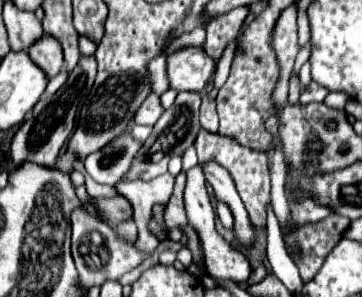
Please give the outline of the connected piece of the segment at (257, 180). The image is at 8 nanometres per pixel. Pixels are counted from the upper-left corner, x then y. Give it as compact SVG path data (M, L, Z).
M204 129L198 133L198 137L194 141L194 147L196 147L200 163L216 161L230 171L230 175L236 181L236 189L238 189L238 193L244 201L244 207L250 215L250 221L258 229L264 229L266 227L266 205L270 201L270 173L268 173L266 153L252 151L248 147L242 147L242 145L234 143L230 137L224 137L220 133L210 133L210 131L204 131Z

